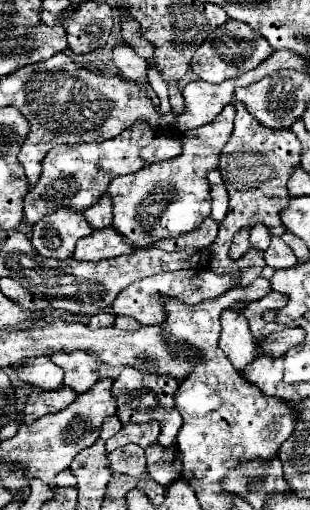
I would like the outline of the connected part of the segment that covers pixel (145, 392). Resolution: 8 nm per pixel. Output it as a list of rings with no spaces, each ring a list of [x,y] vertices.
[[[125,366],[119,378],[113,382],[113,396],[117,398],[117,416],[121,424],[141,424],[149,420],[157,420],[161,424],[161,446],[175,444],[177,430],[181,428],[181,414],[175,408],[173,394],[179,386],[177,378],[159,378],[159,374],[143,374],[135,370],[135,366]]]

